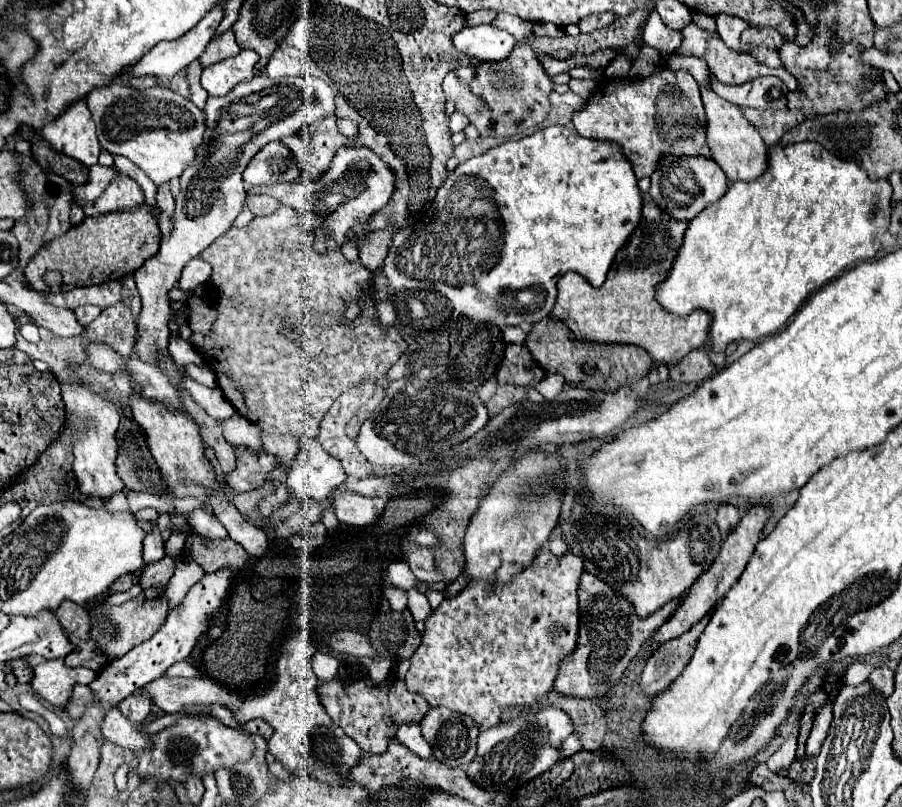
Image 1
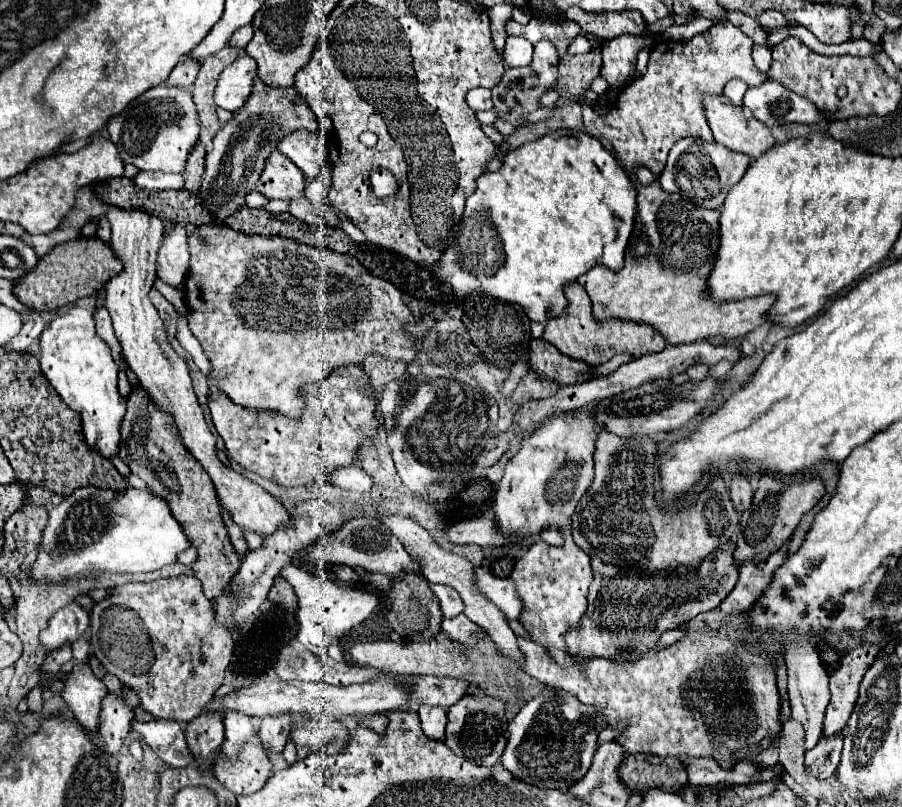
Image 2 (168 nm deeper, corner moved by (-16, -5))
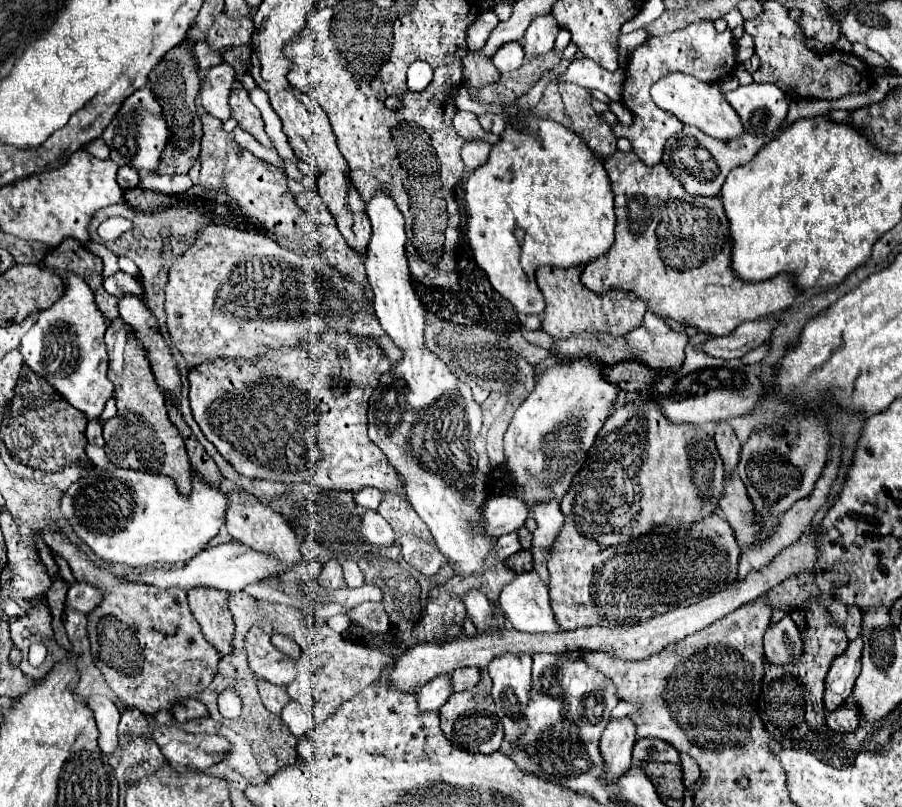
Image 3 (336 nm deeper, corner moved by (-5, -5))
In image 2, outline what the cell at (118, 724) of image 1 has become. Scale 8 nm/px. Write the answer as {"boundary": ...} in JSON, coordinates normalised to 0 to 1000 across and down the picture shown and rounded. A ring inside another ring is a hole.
{"boundary":[[[146,893],[146,906],[188,950],[206,950],[215,943],[206,913],[195,893]]]}

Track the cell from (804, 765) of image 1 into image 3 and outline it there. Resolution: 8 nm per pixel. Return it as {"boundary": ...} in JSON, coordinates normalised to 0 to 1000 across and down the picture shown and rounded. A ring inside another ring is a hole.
{"boundary":[[[946,864],[941,869],[937,869],[932,876],[928,876],[926,881],[917,884],[917,901],[921,901],[921,906],[930,908],[930,911],[950,906],[952,893],[955,893],[955,888],[952,888],[952,879],[950,879]]]}

